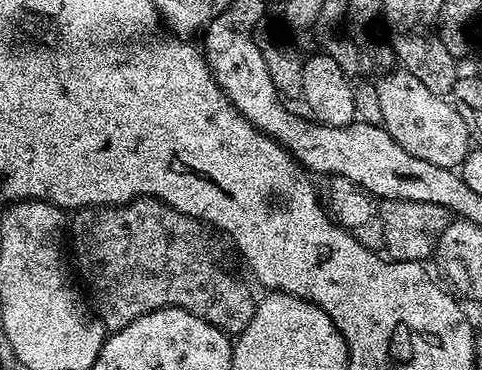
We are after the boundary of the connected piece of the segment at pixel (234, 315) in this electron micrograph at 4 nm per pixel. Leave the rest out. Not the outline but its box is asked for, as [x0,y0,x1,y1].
[70,198,257,336]

